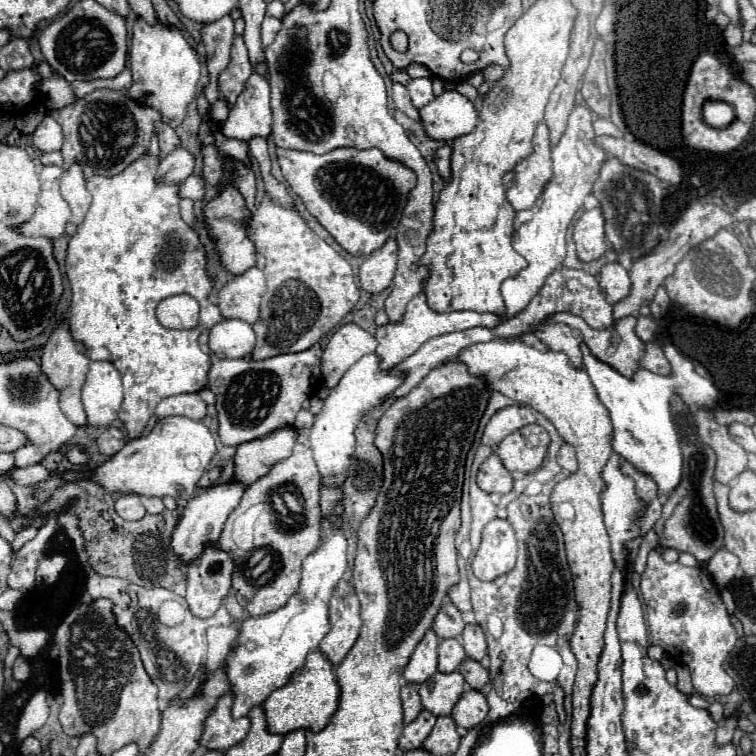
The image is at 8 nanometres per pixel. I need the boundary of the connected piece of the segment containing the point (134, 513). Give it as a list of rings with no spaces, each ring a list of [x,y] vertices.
[[[121,495],[121,497],[117,499],[117,503],[115,503],[115,511],[117,511],[119,517],[123,517],[123,519],[127,519],[127,521],[143,519],[143,515],[147,513],[137,495]]]

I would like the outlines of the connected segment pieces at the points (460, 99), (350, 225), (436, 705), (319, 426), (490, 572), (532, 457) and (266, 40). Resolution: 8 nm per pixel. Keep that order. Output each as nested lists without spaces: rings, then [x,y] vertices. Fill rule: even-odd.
[[[445,91],[441,97],[421,107],[419,115],[427,137],[437,141],[451,141],[467,135],[477,123],[477,111],[473,103],[457,91]]]
[[[277,149],[277,157],[283,177],[301,197],[307,211],[353,257],[367,257],[393,237],[407,193],[417,183],[411,169],[383,157],[379,149],[333,149],[325,155]]]
[[[435,673],[425,683],[419,685],[421,705],[435,717],[449,715],[465,691],[465,679],[461,673]]]
[[[371,353],[371,355],[365,355],[363,359],[359,359],[343,375],[339,385],[335,389],[331,389],[329,397],[325,399],[325,405],[323,405],[321,413],[315,417],[315,423],[309,429],[309,446],[313,449],[315,463],[319,467],[323,483],[343,485],[345,471],[349,467],[349,457],[353,455],[353,449],[355,449],[353,431],[355,431],[357,423],[361,421],[363,415],[381,407],[385,395],[389,395],[401,383],[403,383],[401,377],[395,377],[389,371],[379,369],[379,359],[377,359],[377,355]]]
[[[491,519],[483,529],[481,545],[473,557],[473,573],[481,581],[493,581],[509,573],[517,559],[517,539],[509,521]]]
[[[525,425],[499,443],[497,455],[509,471],[531,473],[543,463],[549,441],[549,433],[541,425]]]
[[[265,17],[263,25],[261,25],[261,39],[263,39],[263,47],[269,47],[275,39],[275,35],[281,29],[281,19],[275,17]]]

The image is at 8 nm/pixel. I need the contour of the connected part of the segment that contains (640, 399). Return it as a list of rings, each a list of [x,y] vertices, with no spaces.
[[[665,341],[661,347],[665,351],[665,357],[669,357],[671,377],[663,377],[663,375],[655,375],[647,369],[639,369],[633,375],[633,379],[627,379],[621,373],[617,373],[615,369],[611,369],[609,365],[597,361],[585,345],[581,347],[581,351],[583,351],[585,371],[589,373],[589,377],[593,381],[599,401],[607,407],[607,411],[611,415],[615,453],[619,453],[625,461],[629,461],[639,473],[645,473],[651,479],[655,479],[657,495],[665,497],[665,495],[671,495],[671,491],[675,491],[675,487],[679,487],[681,477],[683,477],[681,443],[679,443],[677,431],[671,421],[669,399],[675,393],[685,399],[695,399],[695,395],[697,395],[697,399],[705,397],[707,407],[713,407],[719,397],[719,389],[715,389],[713,381],[697,375],[693,361],[689,361],[685,355],[681,355],[673,347],[671,341]]]

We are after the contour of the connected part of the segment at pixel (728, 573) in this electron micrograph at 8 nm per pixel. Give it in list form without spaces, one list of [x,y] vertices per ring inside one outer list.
[[[719,549],[711,557],[707,571],[709,571],[709,575],[711,575],[711,579],[713,579],[713,583],[717,587],[725,587],[737,575],[737,571],[739,571],[739,559],[731,551]]]

